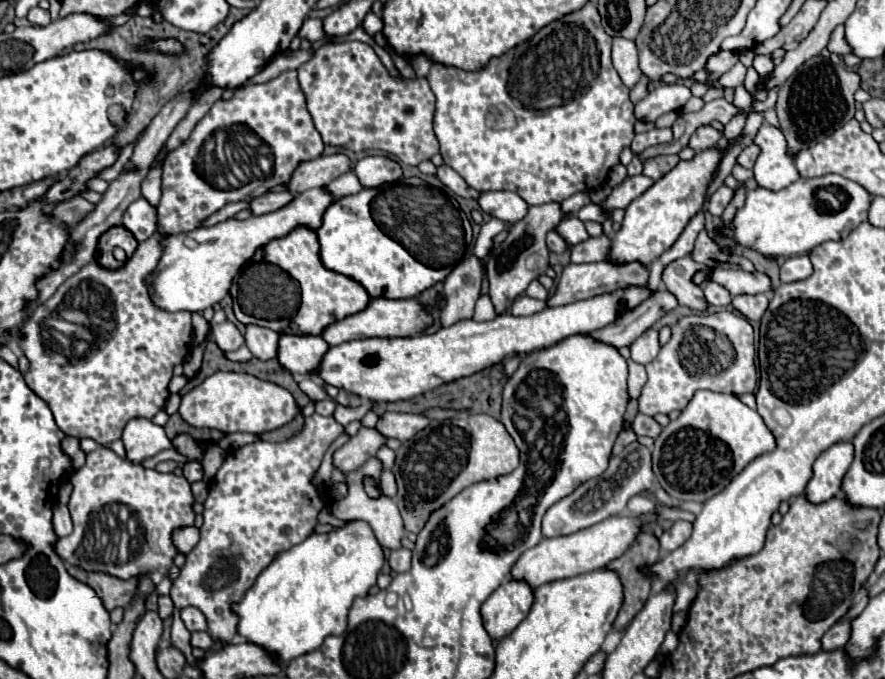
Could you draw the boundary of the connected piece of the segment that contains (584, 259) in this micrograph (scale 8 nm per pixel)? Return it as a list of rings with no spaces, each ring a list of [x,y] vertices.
[[[588,237],[586,241],[572,247],[572,263],[594,263],[604,261],[606,253],[610,253],[610,237]]]

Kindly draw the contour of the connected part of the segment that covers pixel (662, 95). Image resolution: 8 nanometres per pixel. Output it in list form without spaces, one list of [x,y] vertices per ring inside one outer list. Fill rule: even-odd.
[[[658,85],[652,89],[646,99],[636,103],[634,115],[644,121],[656,121],[668,111],[680,111],[682,105],[690,99],[690,89],[686,85]]]

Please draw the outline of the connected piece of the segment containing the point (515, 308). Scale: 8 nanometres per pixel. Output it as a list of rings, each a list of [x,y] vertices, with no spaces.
[[[520,295],[514,301],[510,313],[512,315],[534,315],[534,313],[540,313],[542,309],[546,309],[546,301],[538,301],[538,299],[532,299],[528,295]]]

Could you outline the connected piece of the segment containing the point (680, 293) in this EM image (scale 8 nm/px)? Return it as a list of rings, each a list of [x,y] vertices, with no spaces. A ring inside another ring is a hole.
[[[680,257],[664,267],[662,281],[668,287],[668,291],[672,291],[676,295],[680,305],[686,305],[686,307],[698,309],[698,311],[706,311],[708,303],[704,301],[704,293],[702,293],[700,285],[694,285],[694,281],[690,281],[690,277],[694,277],[694,273],[698,273],[698,269],[710,269],[710,267],[696,263],[692,257]]]

